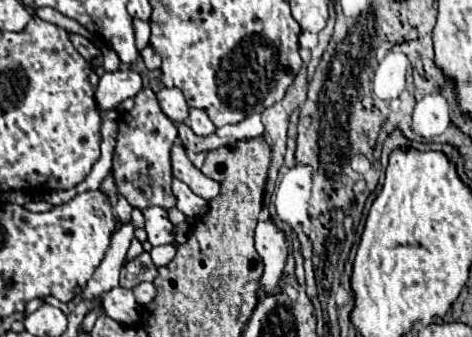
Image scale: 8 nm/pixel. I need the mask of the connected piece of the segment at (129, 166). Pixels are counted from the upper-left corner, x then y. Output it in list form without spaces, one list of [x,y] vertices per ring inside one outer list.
[[[148,86],[136,94],[134,108],[124,114],[124,122],[128,128],[118,128],[114,166],[112,166],[118,192],[130,202],[132,208],[138,210],[150,206],[172,208],[176,204],[176,198],[170,192],[170,182],[172,182],[170,148],[178,136],[176,124],[168,120],[168,116],[162,112],[156,94]]]

